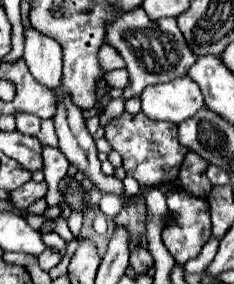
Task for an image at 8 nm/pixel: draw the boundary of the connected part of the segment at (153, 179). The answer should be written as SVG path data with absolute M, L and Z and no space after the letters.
M122 112L122 116L110 120L104 128L104 138L122 156L126 174L136 178L142 186L160 186L164 182L176 180L182 160L188 152L188 148L178 142L174 122L154 122L142 112Z

